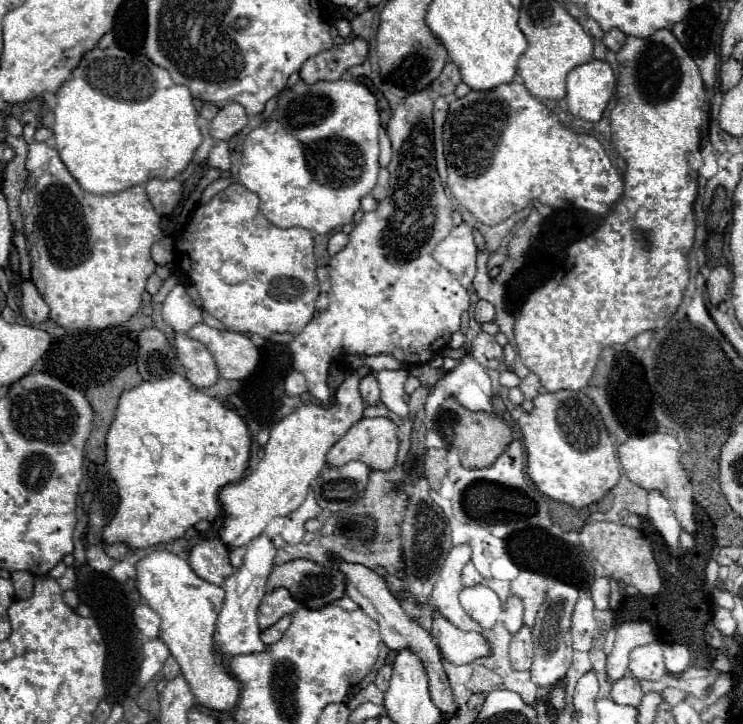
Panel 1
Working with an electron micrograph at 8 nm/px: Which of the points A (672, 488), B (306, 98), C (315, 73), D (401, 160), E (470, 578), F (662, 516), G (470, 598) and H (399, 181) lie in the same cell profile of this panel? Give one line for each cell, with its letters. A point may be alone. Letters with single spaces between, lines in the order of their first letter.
A
B
C
D H
E
F
G

